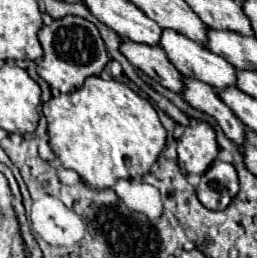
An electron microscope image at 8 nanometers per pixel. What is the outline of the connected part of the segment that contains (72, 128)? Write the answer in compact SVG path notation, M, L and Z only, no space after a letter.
M91 76L79 90L71 94L59 94L57 98L45 102L43 114L49 122L49 144L59 162L65 168L75 170L93 188L111 188L119 178L143 176L145 172L149 172L149 168L165 148L167 132L153 104L147 98L141 98L137 92L133 92L127 84L117 80L103 80L101 76Z

